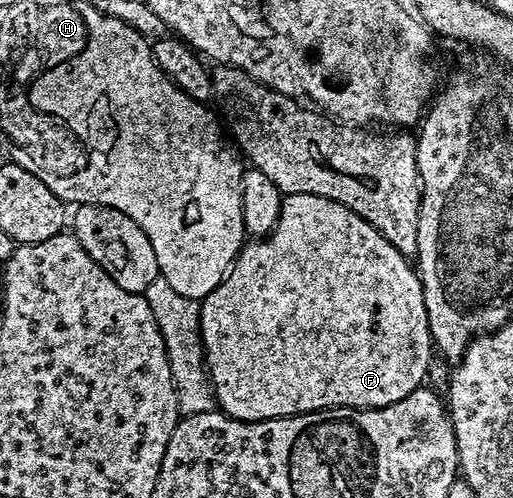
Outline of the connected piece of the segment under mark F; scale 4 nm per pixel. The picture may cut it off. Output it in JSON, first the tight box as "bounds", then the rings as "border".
{"bounds":[199,194,434,420],"border":[[[290,194],[282,199],[282,210],[280,211],[280,220],[275,228],[263,238],[252,238],[245,243],[236,256],[232,267],[228,269],[228,275],[225,276],[221,284],[215,288],[209,296],[205,296],[199,301],[200,306],[200,342],[204,345],[204,367],[208,373],[209,381],[212,385],[212,395],[219,411],[225,416],[232,416],[235,420],[277,420],[280,416],[297,416],[300,412],[317,412],[319,408],[385,408],[402,398],[406,398],[416,388],[425,383],[428,367],[434,359],[434,345],[432,342],[432,331],[428,329],[428,315],[424,305],[424,287],[420,284],[420,277],[417,269],[410,265],[409,257],[403,256],[398,249],[390,243],[374,226],[370,226],[358,214],[354,214],[346,206],[334,202],[330,198],[322,198],[314,194]]]}

